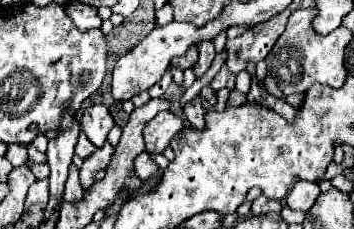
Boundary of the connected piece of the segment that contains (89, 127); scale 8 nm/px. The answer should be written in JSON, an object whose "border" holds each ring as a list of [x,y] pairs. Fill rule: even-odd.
{"border":[[[96,104],[96,106],[90,106],[90,108],[84,110],[84,114],[80,118],[80,126],[86,132],[88,140],[94,146],[100,148],[104,144],[108,132],[110,132],[110,128],[114,126],[114,120],[112,120],[112,116],[110,116],[106,106]]]}

